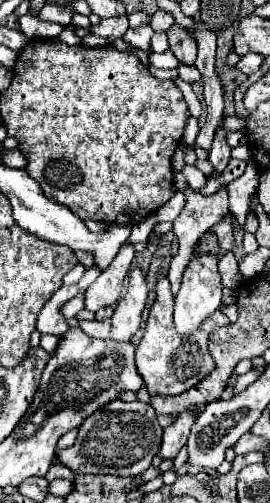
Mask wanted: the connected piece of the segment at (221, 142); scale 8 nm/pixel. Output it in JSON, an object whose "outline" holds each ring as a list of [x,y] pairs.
{"outline":[[[217,127],[217,135],[213,141],[213,151],[209,153],[209,161],[213,165],[213,175],[221,175],[231,159],[231,147],[225,143],[225,133],[221,127]]]}

